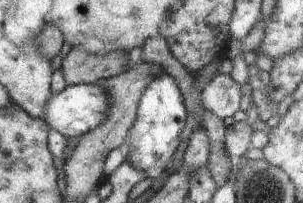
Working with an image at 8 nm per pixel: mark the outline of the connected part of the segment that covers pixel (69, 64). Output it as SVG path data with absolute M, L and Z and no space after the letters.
M73 46L63 58L61 69L66 86L80 83L99 84L107 76L120 74L126 68L129 52L112 52L108 56L88 54L82 46Z

